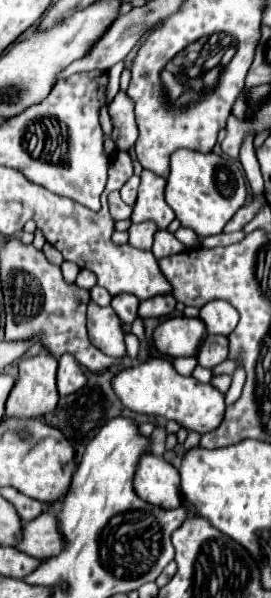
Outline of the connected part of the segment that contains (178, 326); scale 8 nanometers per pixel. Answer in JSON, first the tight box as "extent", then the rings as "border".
{"extent":[152,316,206,358],"border":[[[172,316],[162,320],[152,334],[156,350],[172,358],[196,356],[202,338],[206,338],[204,322],[200,318],[186,316]]]}

